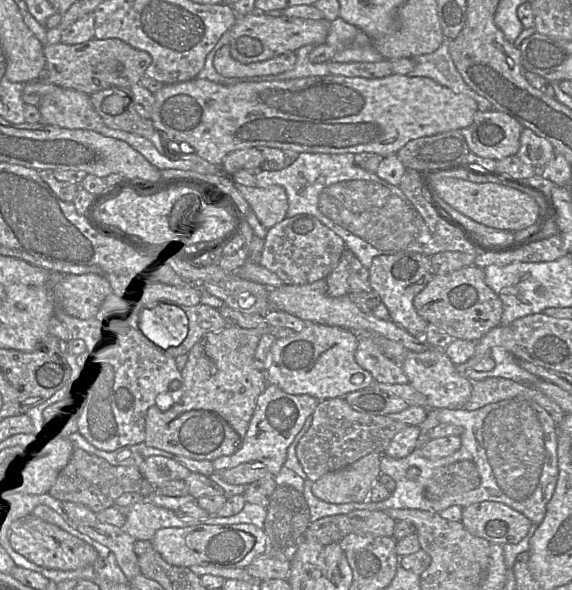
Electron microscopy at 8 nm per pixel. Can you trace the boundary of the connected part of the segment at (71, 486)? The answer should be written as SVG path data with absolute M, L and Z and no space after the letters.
M81 449L74 450L68 465L49 491L49 494L58 500L81 503L95 513L114 506L116 499L125 493L138 493L150 499L155 494L155 487L145 479L138 467L113 466Z

